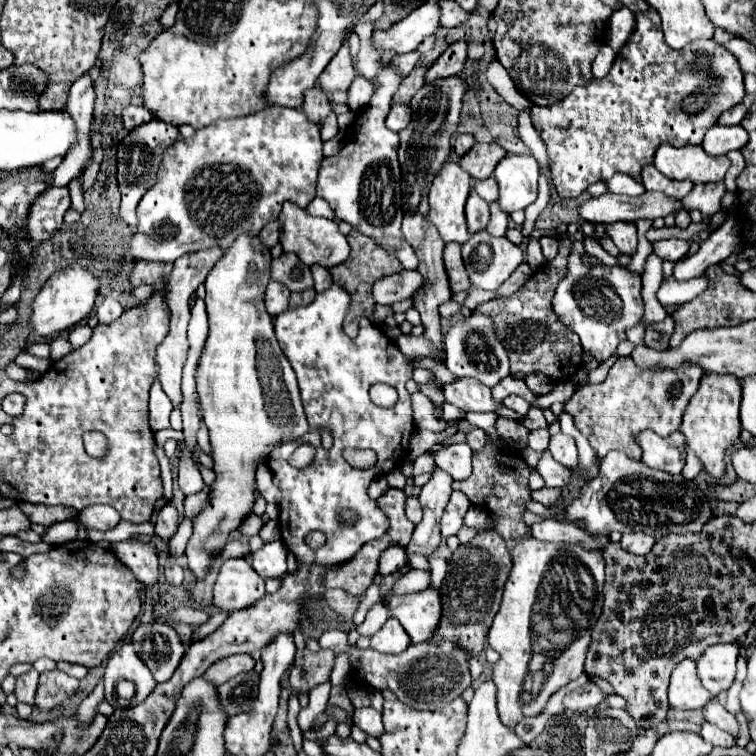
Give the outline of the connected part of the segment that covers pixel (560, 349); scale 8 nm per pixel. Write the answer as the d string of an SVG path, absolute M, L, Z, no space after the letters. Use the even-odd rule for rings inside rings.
M569 236L559 238L559 242L561 242L559 254L551 262L547 262L541 270L537 270L513 296L483 302L473 310L491 316L495 336L503 344L511 360L511 374L541 372L553 378L553 382L565 382L571 380L575 372L581 368L583 348L579 344L579 336L575 336L575 332L571 332L571 328L567 328L551 308L555 288L567 272L567 256L571 250Z

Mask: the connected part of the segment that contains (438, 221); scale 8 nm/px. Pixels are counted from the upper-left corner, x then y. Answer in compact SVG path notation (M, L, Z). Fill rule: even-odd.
M447 162L443 164L443 168L437 172L431 188L429 188L429 214L427 214L427 222L431 222L441 238L445 242L465 242L469 238L469 230L467 230L467 222L465 222L465 200L469 196L471 190L471 176L455 162Z

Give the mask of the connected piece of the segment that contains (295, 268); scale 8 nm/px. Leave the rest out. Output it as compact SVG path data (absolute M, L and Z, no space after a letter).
M283 252L271 262L271 278L285 284L291 292L301 292L313 286L311 270L293 252Z

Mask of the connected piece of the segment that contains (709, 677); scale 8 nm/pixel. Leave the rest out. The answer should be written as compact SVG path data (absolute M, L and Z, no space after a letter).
M715 644L709 646L697 660L699 680L713 696L731 686L735 678L737 656L739 656L737 644Z

